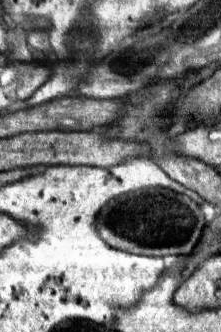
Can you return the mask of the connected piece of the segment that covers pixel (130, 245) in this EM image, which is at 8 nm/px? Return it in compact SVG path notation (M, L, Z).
M147 188L125 194L121 198L111 200L99 214L99 232L109 246L143 256L189 256L193 252L193 246L201 238L203 228L205 228L205 218L201 218L197 202L167 188Z

